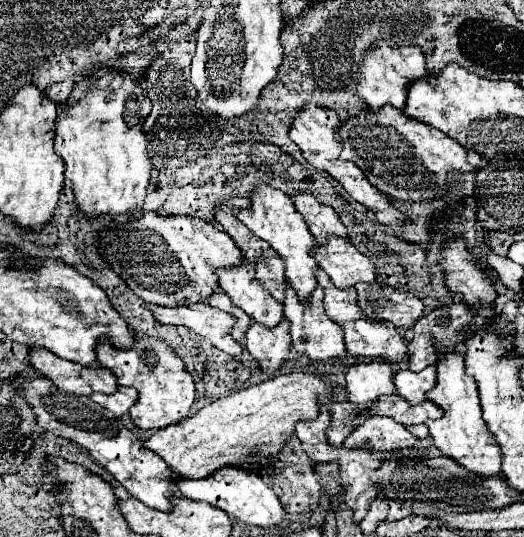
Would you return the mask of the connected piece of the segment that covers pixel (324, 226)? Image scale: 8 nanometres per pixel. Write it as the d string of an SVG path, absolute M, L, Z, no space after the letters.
M311 193L295 195L293 203L295 203L295 209L303 215L309 231L315 235L319 245L325 245L329 237L347 239L347 229L341 223L339 215L331 207L321 205Z

